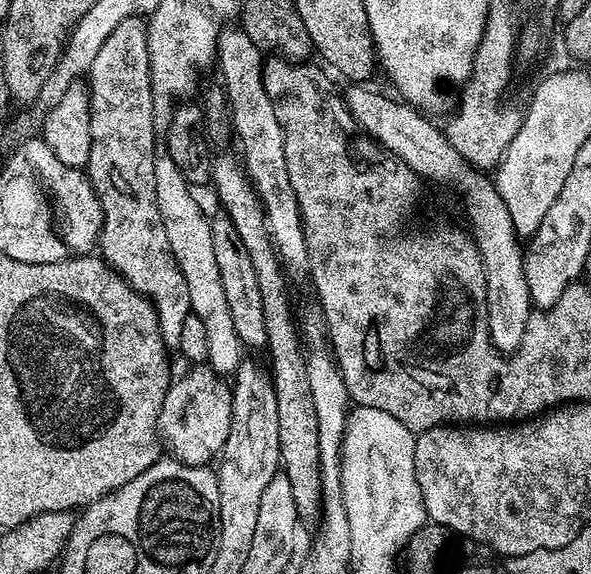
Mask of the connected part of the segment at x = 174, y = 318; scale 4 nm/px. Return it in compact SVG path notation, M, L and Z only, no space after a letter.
M132 16L115 30L99 46L99 54L95 54L89 66L87 80L93 85L87 88L90 100L90 152L87 159L87 172L96 191L97 200L101 204L103 223L101 231L113 244L109 248L99 250L104 258L117 260L117 252L133 252L133 264L125 264L145 288L149 288L148 301L157 312L157 322L165 320L165 324L177 324L182 329L185 319L191 315L189 296L183 274L179 270L177 260L169 248L165 219L157 205L155 194L155 151L153 152L153 128L155 129L155 97L153 85L149 82L149 51L147 50L147 24L142 17Z

